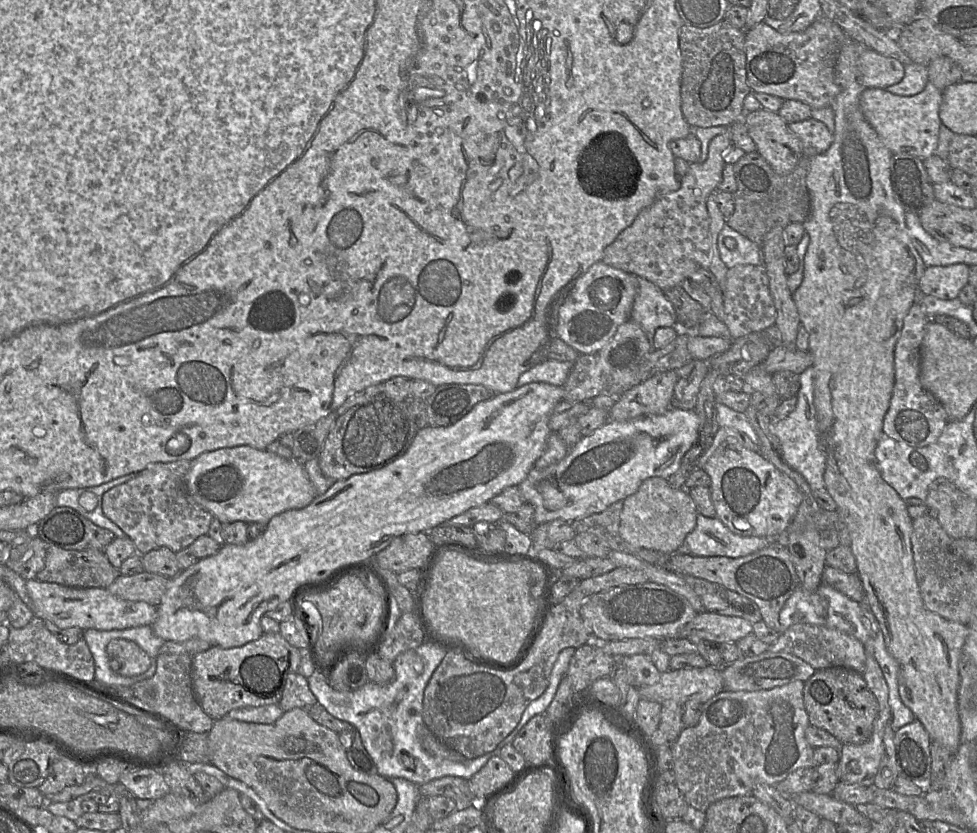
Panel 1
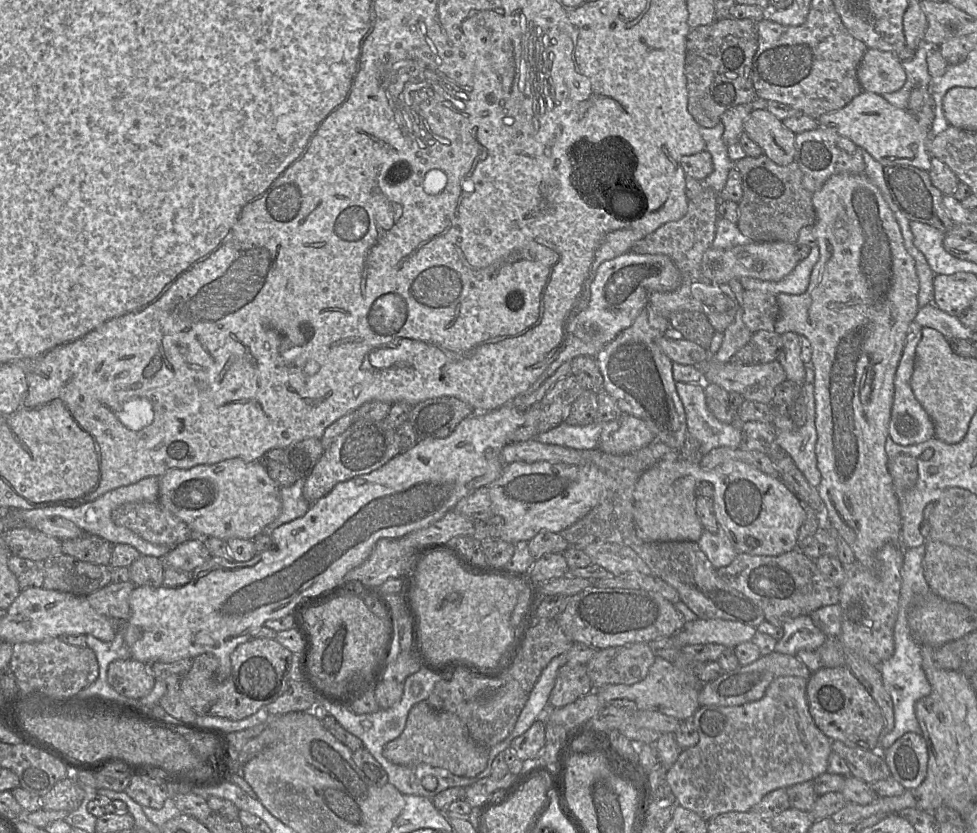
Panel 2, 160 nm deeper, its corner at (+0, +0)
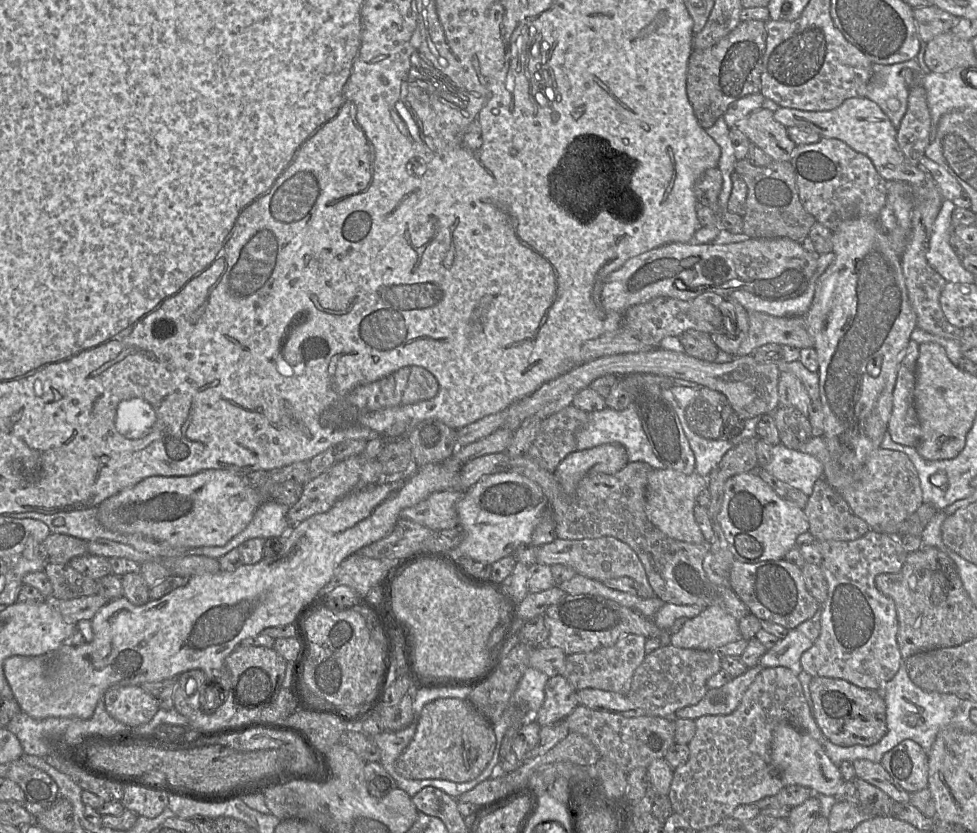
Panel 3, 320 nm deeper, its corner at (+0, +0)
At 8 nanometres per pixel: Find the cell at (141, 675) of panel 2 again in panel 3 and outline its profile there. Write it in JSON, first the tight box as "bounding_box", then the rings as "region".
{"bounding_box":[104,686,159,728],"region":[[[113,686],[104,694],[107,713],[131,728],[151,721],[159,710],[158,700],[141,686]]]}

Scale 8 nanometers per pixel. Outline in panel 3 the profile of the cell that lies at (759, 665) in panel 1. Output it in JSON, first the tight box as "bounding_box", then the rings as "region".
{"bounding_box":[672,664,764,720],"region":[[[757,664],[720,688],[707,689],[702,700],[679,709],[672,717],[696,720],[705,715],[729,715],[740,705],[744,693],[764,668]]]}

